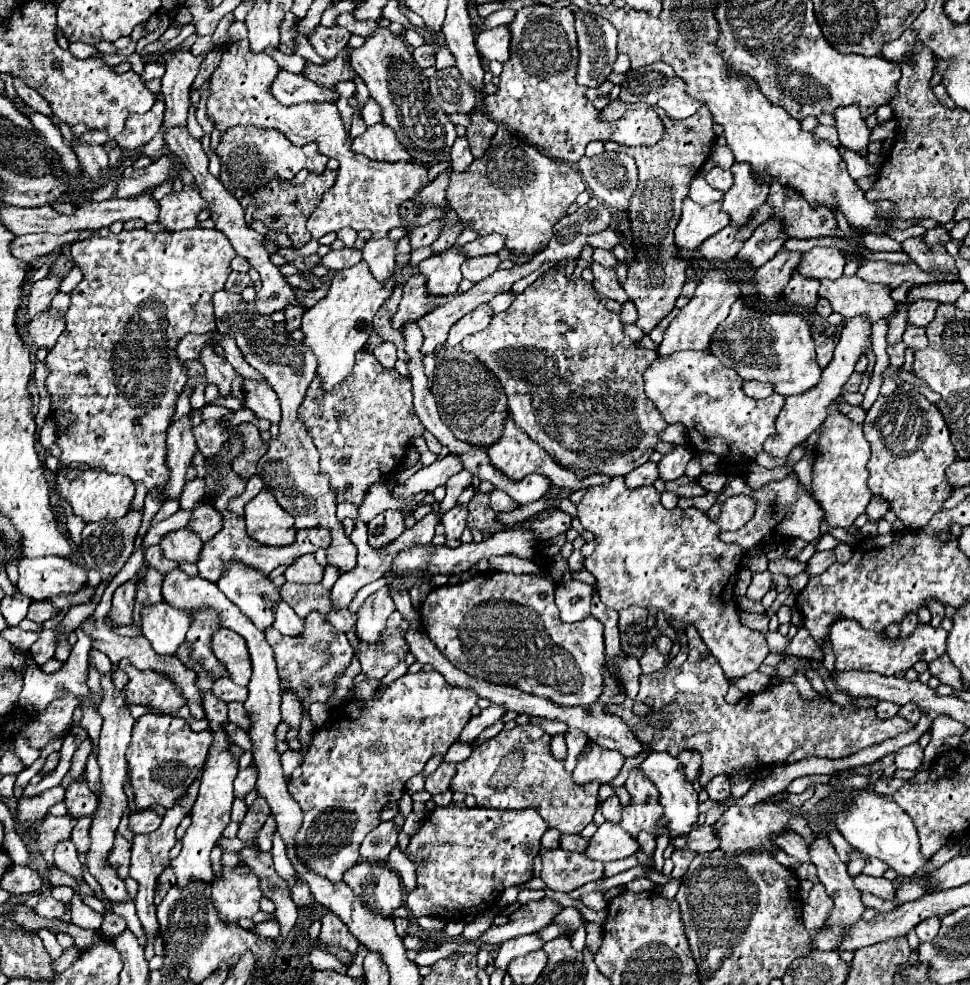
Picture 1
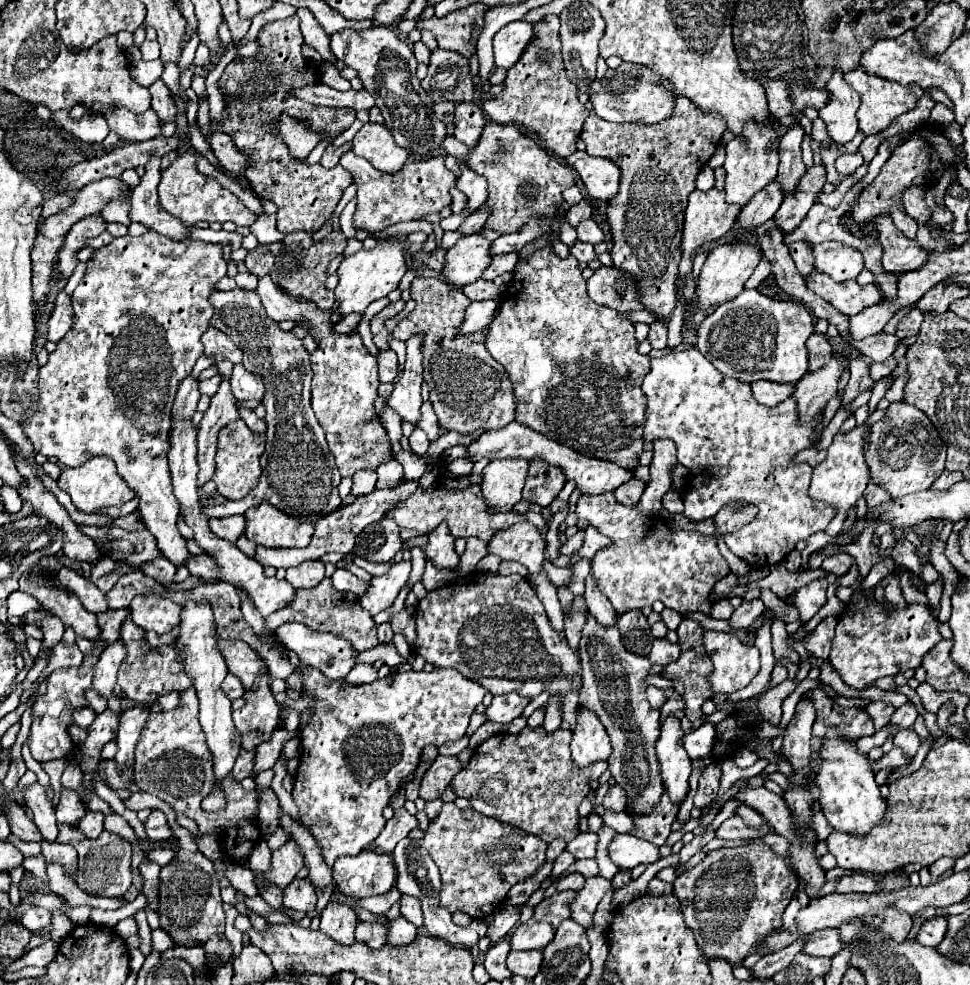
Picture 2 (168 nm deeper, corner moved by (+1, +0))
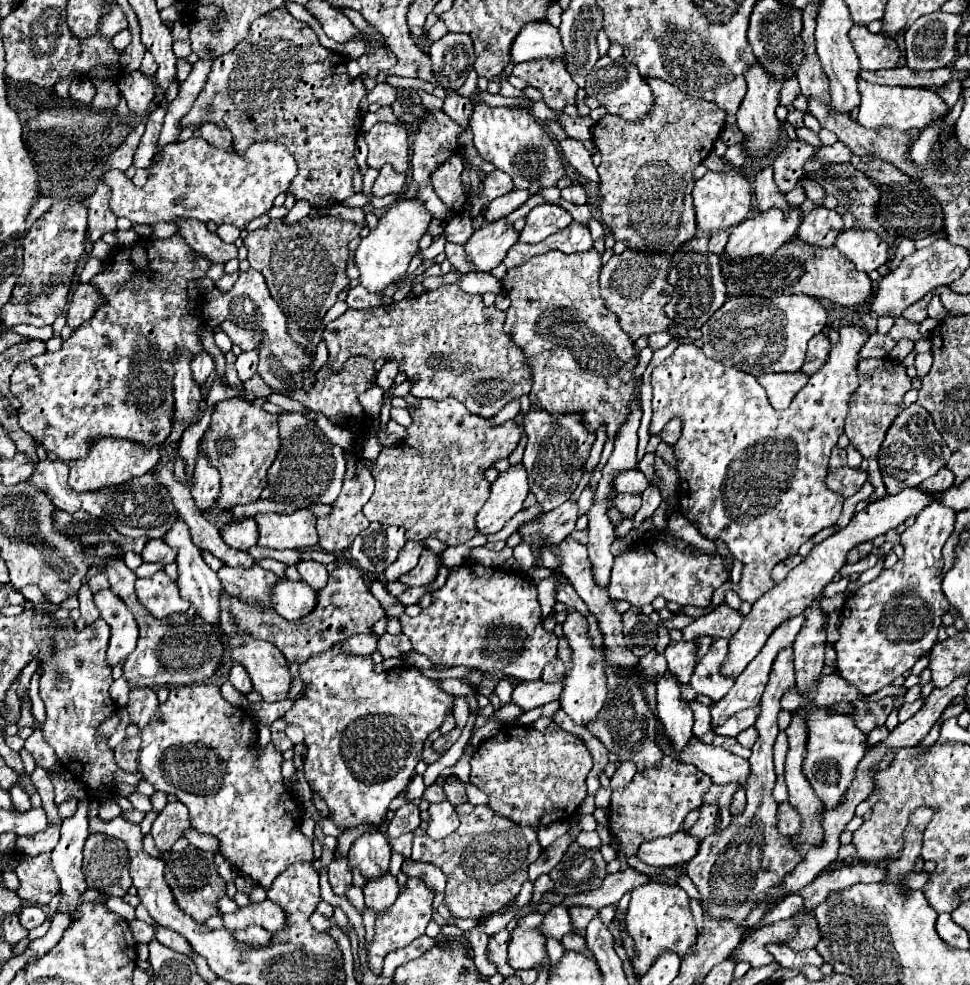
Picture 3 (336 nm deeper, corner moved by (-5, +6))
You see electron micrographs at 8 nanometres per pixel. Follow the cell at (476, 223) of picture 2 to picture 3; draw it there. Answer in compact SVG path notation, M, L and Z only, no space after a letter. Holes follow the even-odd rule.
M512 190L512 194L504 194L504 196L496 198L496 200L492 200L484 218L488 222L500 220L500 218L512 214L514 210L518 210L528 198L530 198L530 192L528 190Z

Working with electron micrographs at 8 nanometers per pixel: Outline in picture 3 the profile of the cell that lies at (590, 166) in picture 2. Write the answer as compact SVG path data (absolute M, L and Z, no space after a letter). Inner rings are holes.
M566 138L566 140L560 140L558 142L566 160L588 180L592 182L598 182L598 172L596 172L596 166L592 164L592 156L590 152L584 148L584 144L580 140L574 140L574 138Z

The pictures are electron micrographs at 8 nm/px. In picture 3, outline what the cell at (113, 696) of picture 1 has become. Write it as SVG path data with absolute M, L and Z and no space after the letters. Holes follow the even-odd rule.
M102 590L94 596L96 606L102 618L110 626L110 646L108 646L108 662L114 666L116 662L128 658L138 642L138 626L132 612L126 608L120 596L112 590Z

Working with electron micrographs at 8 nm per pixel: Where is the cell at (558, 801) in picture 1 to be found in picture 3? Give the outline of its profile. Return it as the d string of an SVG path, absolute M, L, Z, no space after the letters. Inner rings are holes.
M506 724L490 740L484 740L470 760L470 782L488 794L492 810L512 818L520 826L540 828L558 820L566 820L576 814L580 802L586 798L586 774L592 768L592 756L588 754L582 738L562 730L558 724L550 724L546 730L534 730L530 726Z

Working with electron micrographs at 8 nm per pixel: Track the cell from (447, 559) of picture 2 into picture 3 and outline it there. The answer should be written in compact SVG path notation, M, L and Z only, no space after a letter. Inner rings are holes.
M428 550L428 554L422 554L416 568L410 570L408 574L402 574L398 578L398 582L406 584L406 586L428 586L436 574L438 574L438 562L440 562L440 556L434 554L432 550Z

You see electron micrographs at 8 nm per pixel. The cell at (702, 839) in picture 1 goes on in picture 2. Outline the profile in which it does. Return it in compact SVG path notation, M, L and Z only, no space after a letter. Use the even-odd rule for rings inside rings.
M734 814L734 816L730 816L728 820L724 820L714 834L716 834L716 838L722 838L722 840L746 840L746 838L764 836L764 834L768 834L768 832L774 832L774 828L770 828L770 826L764 826L764 828L760 828L760 830L748 828L748 826L744 824L744 820Z

